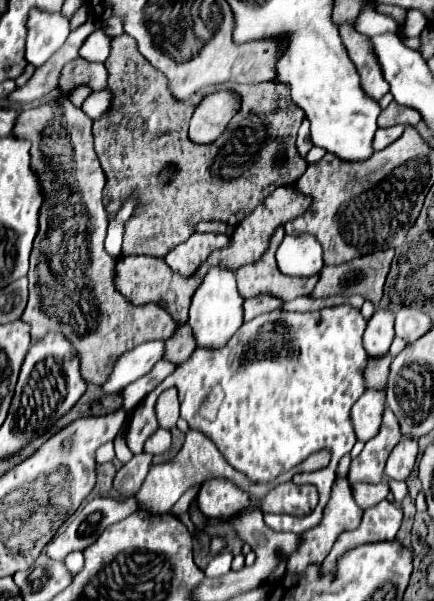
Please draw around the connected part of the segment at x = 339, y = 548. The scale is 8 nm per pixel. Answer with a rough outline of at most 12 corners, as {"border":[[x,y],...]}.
{"border":[[383,499],[363,513],[357,529],[343,531],[321,563],[333,575],[339,557],[359,545],[393,541],[403,509]]}

